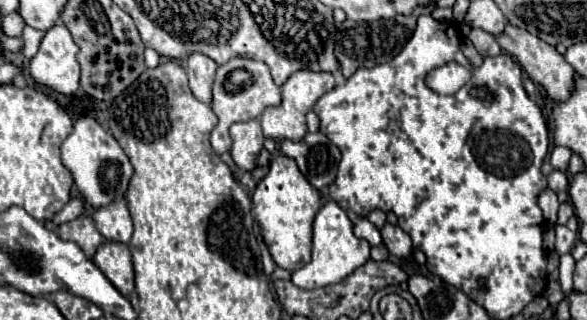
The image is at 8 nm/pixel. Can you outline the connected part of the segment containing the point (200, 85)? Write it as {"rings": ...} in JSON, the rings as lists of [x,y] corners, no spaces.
{"rings":[[[193,53],[189,57],[187,63],[187,77],[189,77],[189,87],[193,91],[193,95],[201,101],[201,103],[211,103],[211,85],[215,79],[215,71],[217,71],[217,63],[211,61],[207,55],[203,53]]]}

